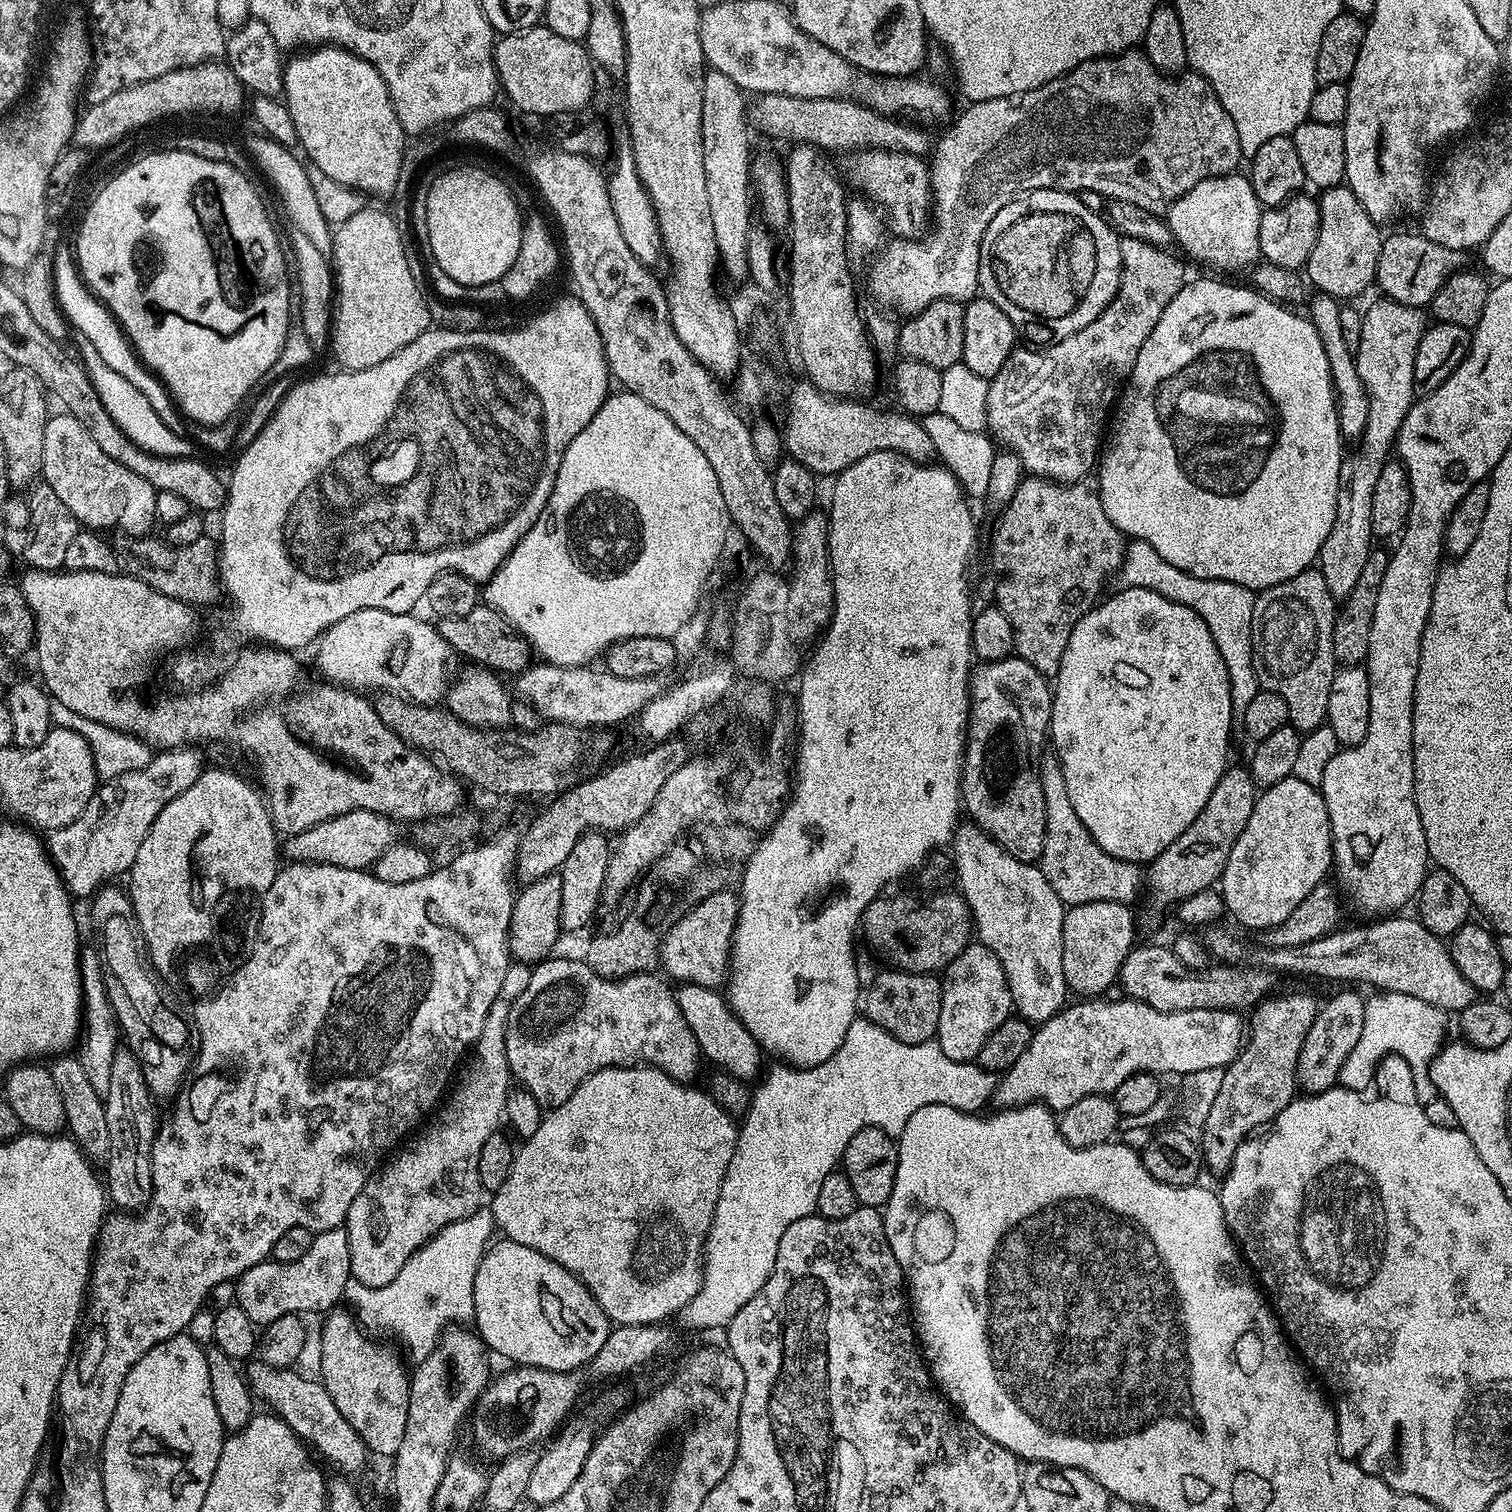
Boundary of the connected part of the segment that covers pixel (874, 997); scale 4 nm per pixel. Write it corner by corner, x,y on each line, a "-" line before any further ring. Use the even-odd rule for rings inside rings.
891,970
880,972
862,996
862,1012
870,1022
882,1026
894,1038
907,1044
927,1044
938,1030
938,1014
942,1010
942,984
927,972

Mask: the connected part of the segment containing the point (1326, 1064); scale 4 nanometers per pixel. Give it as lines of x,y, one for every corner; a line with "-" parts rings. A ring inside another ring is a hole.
1336,992
1328,1001
1321,1003
1316,1009
1316,1017
1310,1026
1310,1031
1306,1034
1306,1042
1302,1042
1302,1054
1298,1054
1298,1068
1296,1070
1296,1082
1299,1091
1304,1094
1313,1092
1325,1092
1337,1087
1342,1062
1350,1055
1350,1050
1354,1050
1354,1045
1358,1043
1358,1037
1362,1035
1362,1026
1366,1022
1365,997
1359,996
1356,992

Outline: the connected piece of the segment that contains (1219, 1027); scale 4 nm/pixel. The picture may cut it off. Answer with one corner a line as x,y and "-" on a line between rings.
1084,998
1071,1008
1065,1006
1057,1016
1052,1016
1045,1024
1033,1031
1030,1046
1026,1046
1022,1058
1014,1062
1007,1072
999,1077
994,1100
1000,1108
1021,1108
1024,1104
1042,1104
1053,1113
1064,1112
1078,1098
1102,1096
1115,1093
1126,1078
1135,1072
1176,1072
1177,1077
1192,1071
1227,1068
1233,1058
1240,1053
1246,1039
1246,1024
1240,1021
1241,1013
1226,1008
1199,1008
1181,1012
1154,1010
1137,1000
1127,998
1108,1001
1103,998

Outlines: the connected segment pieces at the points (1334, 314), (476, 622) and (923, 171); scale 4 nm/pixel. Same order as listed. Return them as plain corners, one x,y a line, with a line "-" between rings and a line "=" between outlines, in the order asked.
1317,291
1307,301
1306,315
1312,321
1314,330
1318,330
1318,338
1322,338
1322,346
1326,350
1326,362
1330,362
1332,388
1336,392
1336,413
1341,437
1345,441
1356,442
1363,437
1366,430
1366,418
1370,415
1370,402
1366,394
1366,386
1362,382
1362,378
1358,378
1355,355
1350,350
1350,346
1346,346
1342,335
1342,326
1338,319
1341,307
1341,301
1337,297
=
477,606
462,618
443,618
439,621
440,637
448,643
457,657
465,656
473,665
489,669
497,674
519,674
529,667
530,645
501,612
487,606
=
885,148
856,150
848,158
844,164
848,171
847,183
852,183
860,191
857,193
863,194
873,205
879,206
885,213
888,211
905,237
919,237
925,231
924,223
930,220
932,183
928,177
929,165
919,156
889,152

